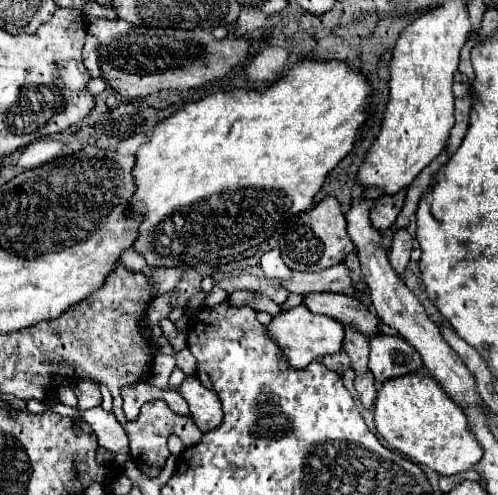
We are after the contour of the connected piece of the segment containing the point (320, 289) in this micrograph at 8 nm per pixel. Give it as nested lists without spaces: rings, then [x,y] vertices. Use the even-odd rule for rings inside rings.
[[[338,263],[330,269],[316,271],[316,273],[294,271],[292,277],[288,281],[284,281],[282,285],[292,293],[302,293],[302,295],[324,293],[324,291],[356,295],[356,289],[350,279],[350,271],[348,271],[348,267],[344,267],[344,263]]]

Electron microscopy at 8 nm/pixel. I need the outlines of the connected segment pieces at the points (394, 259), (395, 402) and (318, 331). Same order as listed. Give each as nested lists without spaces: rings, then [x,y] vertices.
[[[408,229],[394,231],[392,249],[388,253],[388,259],[390,259],[390,265],[394,267],[394,271],[400,279],[404,279],[404,271],[406,271],[408,261],[410,261],[410,251],[412,251],[412,235],[408,233]]]
[[[416,371],[384,383],[378,391],[374,423],[392,451],[398,451],[416,465],[434,469],[438,475],[464,473],[482,459],[482,447],[468,429],[464,411],[448,399],[440,383],[428,373]]]
[[[306,305],[292,307],[292,309],[276,315],[272,319],[272,323],[268,325],[268,333],[280,343],[280,347],[292,367],[306,367],[308,363],[312,363],[324,355],[340,353],[342,343],[344,343],[344,325],[328,315],[314,315]]]

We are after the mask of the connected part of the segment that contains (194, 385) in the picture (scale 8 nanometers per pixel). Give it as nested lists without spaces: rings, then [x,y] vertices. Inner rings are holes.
[[[188,375],[184,383],[178,387],[178,393],[190,405],[192,419],[198,421],[198,429],[202,433],[208,433],[216,429],[216,425],[222,423],[222,405],[220,405],[218,395],[206,389],[196,377]]]

